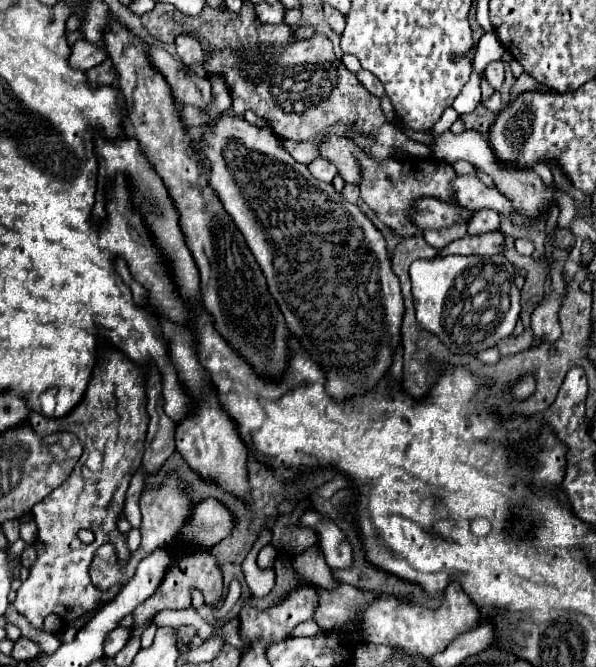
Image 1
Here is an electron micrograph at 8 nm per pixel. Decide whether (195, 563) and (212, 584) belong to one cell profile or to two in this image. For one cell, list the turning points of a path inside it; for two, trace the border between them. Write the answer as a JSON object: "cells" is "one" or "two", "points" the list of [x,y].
{"cells":"one","points":[[202,576]]}

